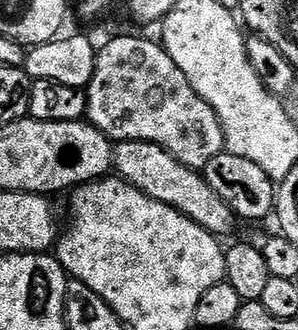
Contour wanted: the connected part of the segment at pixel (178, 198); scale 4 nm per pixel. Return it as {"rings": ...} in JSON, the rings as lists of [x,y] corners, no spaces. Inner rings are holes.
{"rings":[[[130,140],[117,143],[114,149],[112,164],[115,173],[134,188],[146,192],[146,196],[182,212],[186,217],[217,236],[225,236],[224,234],[230,233],[238,224],[235,211],[210,186],[203,173],[192,170],[166,148],[158,144],[150,144],[146,140]]]}

